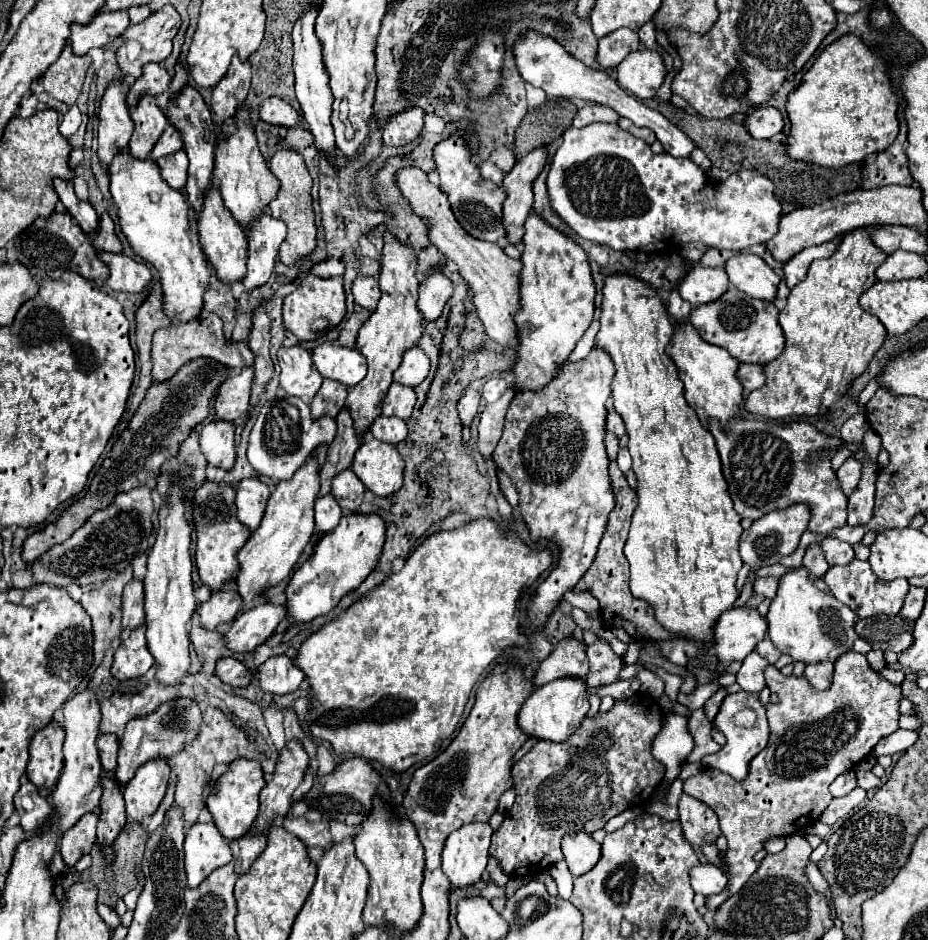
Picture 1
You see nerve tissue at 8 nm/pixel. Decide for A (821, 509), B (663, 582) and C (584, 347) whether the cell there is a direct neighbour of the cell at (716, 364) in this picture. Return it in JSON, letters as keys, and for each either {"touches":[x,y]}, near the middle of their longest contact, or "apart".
{"A":{"touches":[716,421]},"B":{"touches":[682,382]},"C":"apart"}

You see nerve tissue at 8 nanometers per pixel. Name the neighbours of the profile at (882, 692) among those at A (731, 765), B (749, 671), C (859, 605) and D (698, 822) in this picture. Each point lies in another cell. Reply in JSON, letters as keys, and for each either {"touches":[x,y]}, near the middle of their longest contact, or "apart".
{"A":{"touches":[753,757]},"B":{"touches":[764,675]},"C":"apart","D":{"touches":[707,806]}}

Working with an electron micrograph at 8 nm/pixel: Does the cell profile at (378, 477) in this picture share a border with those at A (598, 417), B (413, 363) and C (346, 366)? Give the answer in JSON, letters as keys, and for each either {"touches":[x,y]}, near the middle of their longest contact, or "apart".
{"A":"apart","B":"apart","C":"apart"}

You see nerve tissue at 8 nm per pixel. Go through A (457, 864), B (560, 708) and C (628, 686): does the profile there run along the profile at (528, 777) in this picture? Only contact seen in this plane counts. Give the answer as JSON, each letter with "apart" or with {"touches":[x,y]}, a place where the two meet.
{"A":{"touches":[491,843]},"B":{"touches":[569,735]},"C":{"touches":[627,697]}}

